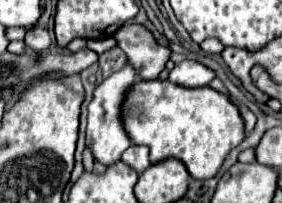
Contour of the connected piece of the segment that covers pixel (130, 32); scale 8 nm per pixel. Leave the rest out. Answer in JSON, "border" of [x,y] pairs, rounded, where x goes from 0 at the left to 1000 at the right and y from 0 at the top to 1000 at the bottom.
{"border":[[[440,118],[404,187],[418,227],[447,256],[454,305],[475,325],[496,384],[546,394],[582,345],[603,286],[603,236],[560,217],[546,167],[504,118]]]}

